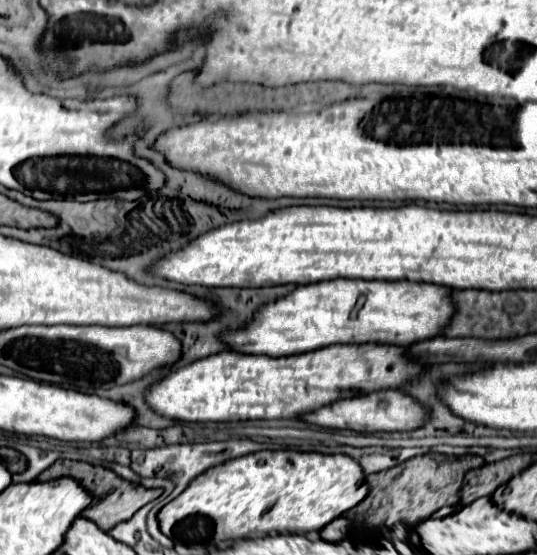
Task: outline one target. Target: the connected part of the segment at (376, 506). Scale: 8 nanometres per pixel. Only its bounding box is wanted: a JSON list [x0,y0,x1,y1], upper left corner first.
[344,453,484,529]

